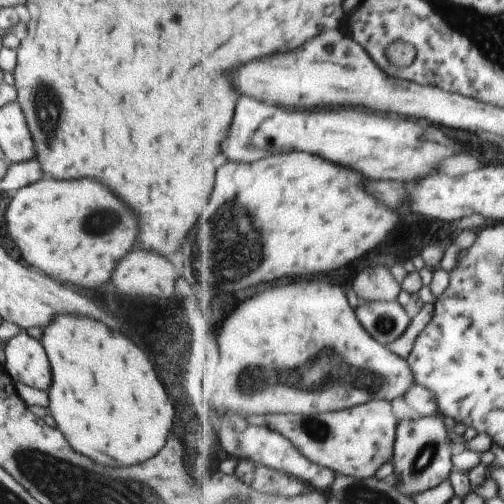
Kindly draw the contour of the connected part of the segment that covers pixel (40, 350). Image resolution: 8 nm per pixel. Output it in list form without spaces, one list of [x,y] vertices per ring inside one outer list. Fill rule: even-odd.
[[[26,331],[11,338],[4,346],[4,369],[15,384],[22,383],[47,392],[52,382],[51,366],[41,341]]]

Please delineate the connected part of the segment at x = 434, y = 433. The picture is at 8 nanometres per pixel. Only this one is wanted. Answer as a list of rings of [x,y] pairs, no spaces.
[[[441,414],[430,418],[418,418],[418,420],[404,420],[399,424],[393,463],[396,478],[400,478],[398,490],[410,498],[444,484],[452,476],[452,472],[456,471],[455,455],[452,450],[454,442],[444,417]]]

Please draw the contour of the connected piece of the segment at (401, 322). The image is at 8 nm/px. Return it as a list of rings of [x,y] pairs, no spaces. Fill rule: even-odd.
[[[398,300],[362,302],[357,313],[370,334],[385,345],[402,338],[412,322],[408,310]]]

